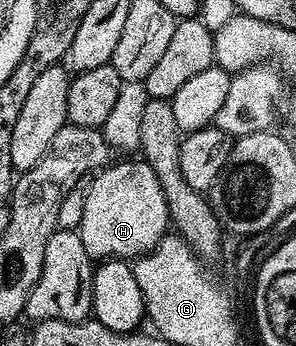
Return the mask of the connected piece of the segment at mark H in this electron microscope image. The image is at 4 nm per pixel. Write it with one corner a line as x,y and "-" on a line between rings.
141,158
123,160
123,164
114,162
101,169
89,181
90,188
85,189
84,218
76,231
94,262
111,258
129,261
143,256
162,241
172,224
156,170

